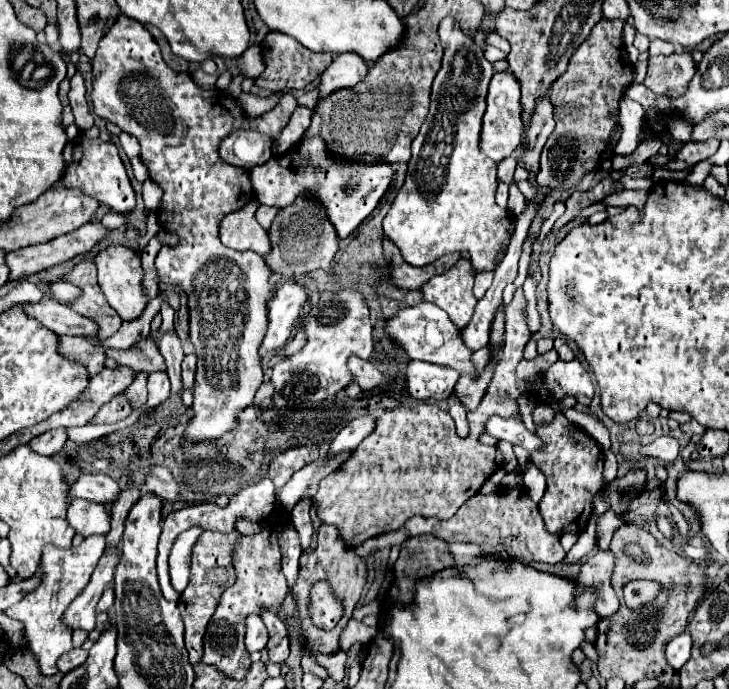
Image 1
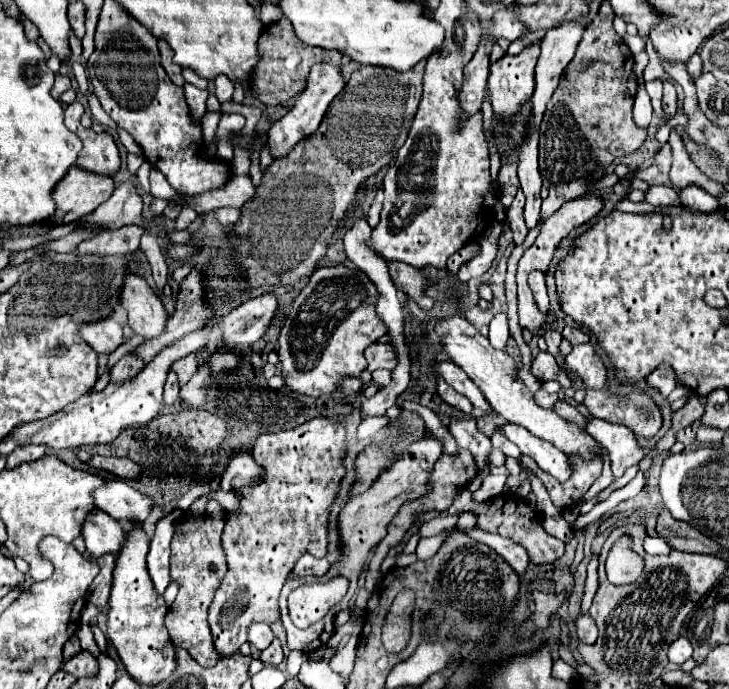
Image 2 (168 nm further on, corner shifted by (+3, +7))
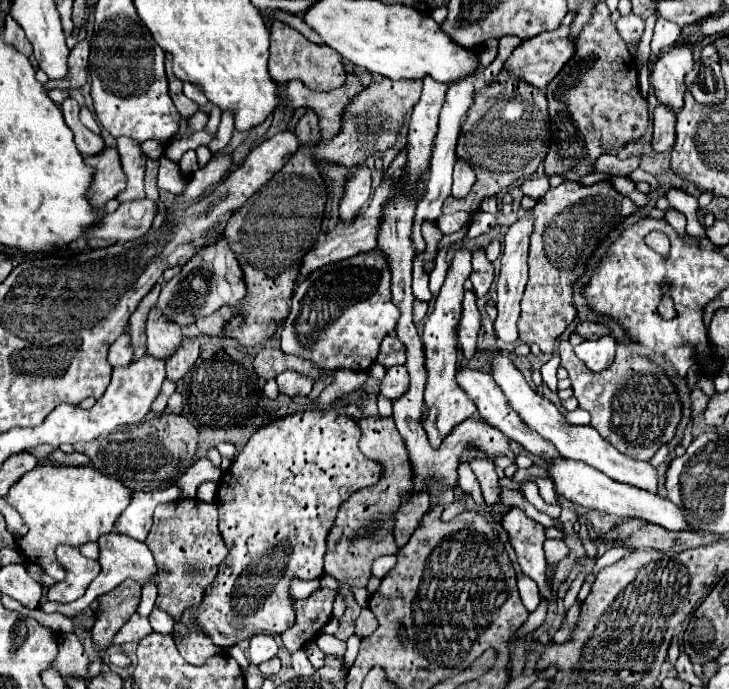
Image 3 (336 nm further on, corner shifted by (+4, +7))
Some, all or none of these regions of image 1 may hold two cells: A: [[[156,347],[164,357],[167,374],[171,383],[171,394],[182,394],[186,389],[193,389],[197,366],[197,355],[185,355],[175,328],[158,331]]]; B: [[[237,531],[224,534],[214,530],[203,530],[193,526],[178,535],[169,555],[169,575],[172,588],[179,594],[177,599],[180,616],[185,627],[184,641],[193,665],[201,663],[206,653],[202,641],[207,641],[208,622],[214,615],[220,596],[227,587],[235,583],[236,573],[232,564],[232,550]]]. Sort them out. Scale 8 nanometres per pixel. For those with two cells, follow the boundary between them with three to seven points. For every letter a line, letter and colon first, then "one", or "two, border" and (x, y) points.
A: two, border (185, 355), (180, 363), (180, 387), (183, 390)
B: two, border (203, 530), (191, 547), (188, 582), (179, 594)

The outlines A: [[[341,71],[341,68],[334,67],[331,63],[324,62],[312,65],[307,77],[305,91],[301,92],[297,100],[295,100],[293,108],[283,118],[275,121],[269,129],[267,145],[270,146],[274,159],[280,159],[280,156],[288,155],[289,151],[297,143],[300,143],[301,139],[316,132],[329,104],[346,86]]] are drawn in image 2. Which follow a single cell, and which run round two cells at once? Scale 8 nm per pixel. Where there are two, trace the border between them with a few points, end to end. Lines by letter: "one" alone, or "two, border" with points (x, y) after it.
A: one

